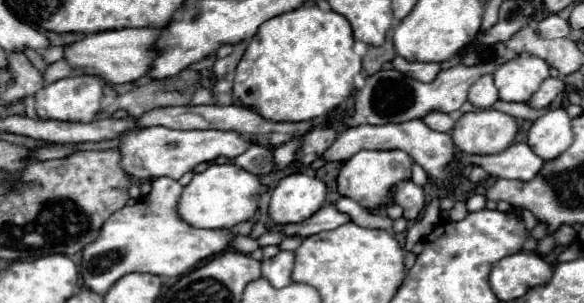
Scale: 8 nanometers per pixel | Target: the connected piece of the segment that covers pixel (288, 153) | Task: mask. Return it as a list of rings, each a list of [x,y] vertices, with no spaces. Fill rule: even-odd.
[[[292,139],[290,143],[284,143],[282,147],[276,147],[274,149],[274,163],[276,163],[276,169],[286,169],[290,167],[290,163],[294,161],[294,155],[300,147],[300,139]]]

